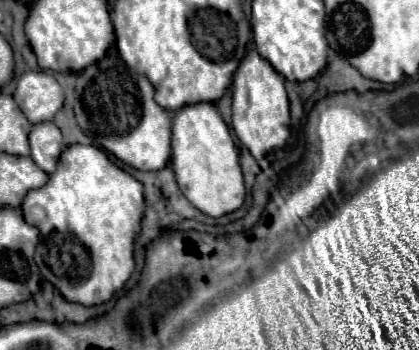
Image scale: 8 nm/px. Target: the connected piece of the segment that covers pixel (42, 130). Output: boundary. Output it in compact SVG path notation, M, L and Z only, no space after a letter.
M52 121L34 125L32 133L30 133L30 147L32 147L34 163L42 171L46 171L48 175L54 173L60 151L62 151L62 133L60 133L60 129Z

